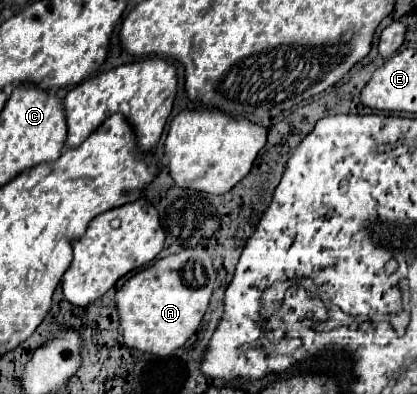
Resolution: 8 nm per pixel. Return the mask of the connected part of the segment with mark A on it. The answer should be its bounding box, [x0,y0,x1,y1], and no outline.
[115,251,217,357]

